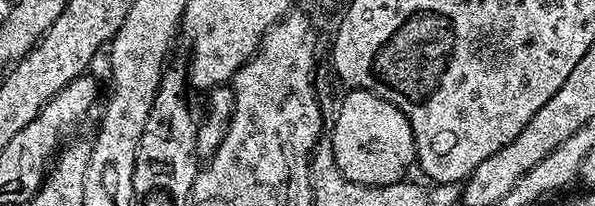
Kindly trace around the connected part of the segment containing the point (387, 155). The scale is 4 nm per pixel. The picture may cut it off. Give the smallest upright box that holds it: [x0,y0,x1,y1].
[330,89,416,185]

